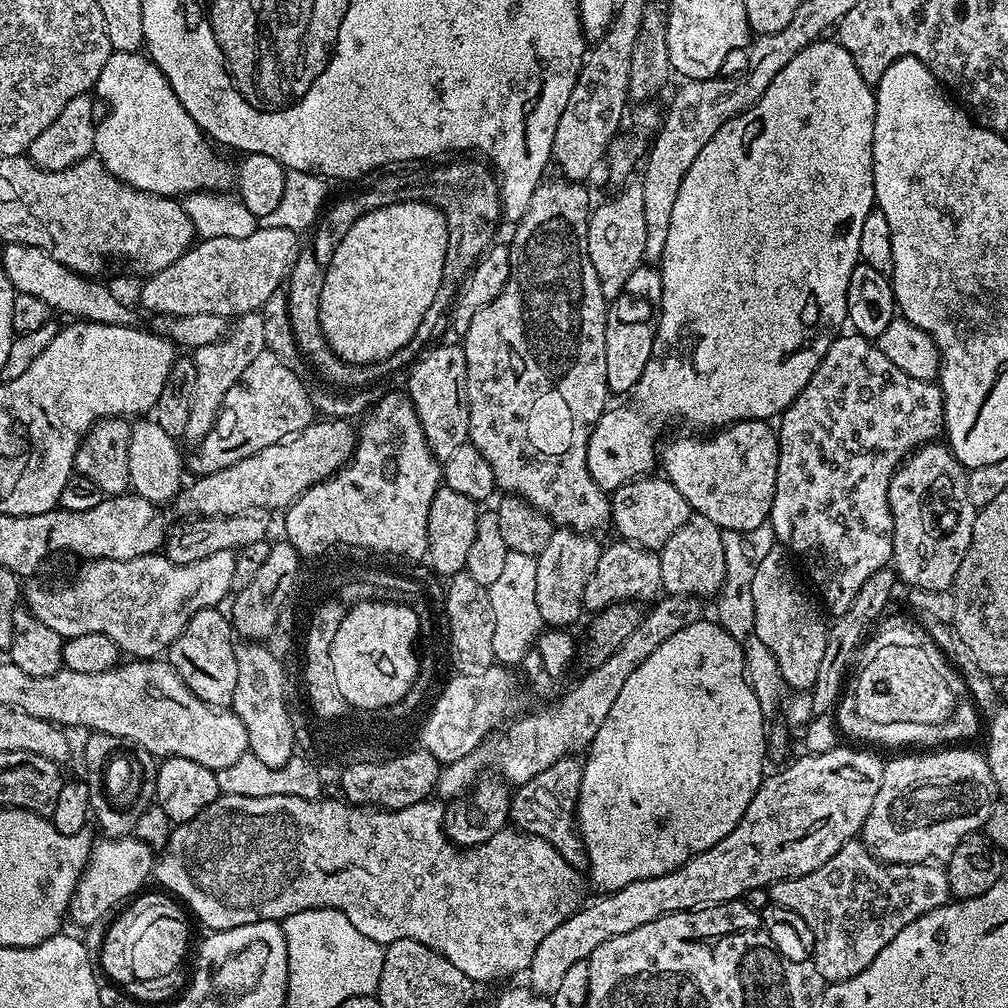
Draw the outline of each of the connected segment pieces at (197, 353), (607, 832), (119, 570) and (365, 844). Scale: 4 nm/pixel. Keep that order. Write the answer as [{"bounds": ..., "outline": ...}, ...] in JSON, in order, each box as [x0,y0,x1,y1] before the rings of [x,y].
[{"bounds":[183,311,266,445],"outline":[[[259,311],[248,312],[229,327],[224,339],[210,346],[202,346],[191,353],[190,358],[196,367],[196,377],[192,398],[188,401],[190,418],[186,421],[186,430],[183,434],[183,439],[189,440],[189,445],[199,444],[200,439],[212,429],[222,402],[226,398],[226,390],[230,390],[230,386],[234,386],[234,382],[242,378],[242,370],[246,370],[246,366],[250,366],[250,362],[254,362],[258,354],[266,351],[265,342],[266,334],[262,330]]]},{"bounds":[576,618,766,894],"outline":[[[701,618],[701,619],[699,619],[699,620],[697,620],[697,621],[696,621],[696,622],[694,622],[694,623],[693,623],[693,624],[692,624],[692,625],[690,625],[690,626],[686,626],[686,628],[685,628],[685,629],[682,629],[682,630],[680,630],[680,631],[679,631],[679,632],[678,632],[678,633],[676,633],[676,634],[673,634],[673,635],[671,635],[671,636],[670,636],[670,638],[668,638],[668,639],[667,639],[667,640],[665,640],[665,641],[664,641],[664,642],[662,642],[662,644],[661,644],[661,645],[660,645],[660,646],[658,646],[658,648],[657,648],[657,649],[656,649],[656,650],[654,650],[654,654],[650,654],[650,656],[649,656],[649,657],[648,657],[648,658],[646,658],[646,660],[645,660],[645,661],[644,661],[644,662],[642,662],[642,664],[641,664],[641,665],[640,665],[640,666],[638,666],[638,668],[637,668],[637,669],[635,669],[635,670],[634,670],[634,672],[633,672],[633,673],[632,673],[632,674],[630,674],[630,678],[628,678],[628,679],[626,679],[626,682],[625,682],[625,683],[623,683],[623,687],[622,687],[622,690],[620,690],[620,691],[619,691],[619,693],[618,693],[618,698],[616,698],[616,699],[615,699],[615,701],[614,701],[614,706],[612,706],[612,707],[611,707],[611,709],[610,709],[610,712],[609,712],[609,714],[608,714],[608,715],[606,715],[606,720],[605,720],[605,722],[603,722],[603,724],[602,724],[602,726],[600,726],[600,727],[599,727],[599,729],[598,729],[598,734],[596,734],[596,735],[594,735],[594,740],[593,740],[593,742],[592,742],[592,744],[591,744],[591,745],[589,745],[589,747],[588,747],[588,748],[587,748],[587,749],[586,749],[586,755],[585,755],[585,756],[584,756],[584,757],[583,757],[583,760],[582,760],[582,763],[583,763],[583,766],[584,766],[584,773],[583,773],[583,774],[582,774],[582,786],[581,786],[581,787],[580,787],[580,793],[579,793],[579,794],[578,794],[578,806],[577,806],[577,807],[576,807],[576,822],[577,822],[577,825],[578,825],[578,835],[579,835],[579,837],[580,837],[580,839],[581,839],[581,840],[583,840],[583,842],[584,842],[584,846],[585,846],[585,848],[587,848],[587,849],[588,849],[588,866],[587,866],[587,869],[586,869],[586,872],[587,872],[587,875],[588,875],[588,876],[589,876],[589,877],[590,877],[590,880],[591,880],[591,876],[590,876],[590,875],[592,875],[592,880],[593,880],[593,882],[594,882],[594,883],[596,883],[596,884],[597,884],[597,886],[598,886],[598,887],[600,887],[600,889],[599,889],[599,891],[600,891],[600,892],[601,892],[601,893],[604,893],[604,894],[607,894],[607,893],[609,893],[609,892],[617,892],[617,891],[618,891],[618,890],[619,890],[619,888],[621,888],[621,887],[622,887],[622,886],[626,886],[626,885],[627,885],[627,884],[629,884],[629,883],[630,883],[630,882],[634,882],[634,881],[635,881],[635,880],[645,880],[645,879],[646,879],[646,878],[658,878],[658,877],[659,877],[659,876],[665,876],[665,875],[666,875],[666,874],[667,874],[667,872],[673,872],[673,870],[674,870],[674,869],[676,869],[676,868],[680,868],[680,867],[681,867],[681,866],[682,866],[682,865],[684,865],[684,863],[685,863],[685,862],[686,862],[686,861],[688,861],[688,859],[689,859],[689,858],[690,858],[690,857],[691,857],[691,856],[697,856],[697,854],[699,854],[699,853],[700,853],[700,852],[706,852],[706,851],[708,851],[708,849],[709,849],[709,848],[713,848],[713,847],[714,847],[714,846],[715,846],[715,845],[716,845],[716,843],[718,843],[718,841],[719,841],[719,840],[721,840],[721,839],[722,839],[722,838],[726,838],[726,834],[730,834],[730,830],[734,830],[734,826],[735,826],[735,825],[736,825],[736,824],[737,824],[737,822],[739,822],[739,820],[740,820],[740,819],[741,819],[741,818],[742,818],[742,814],[746,814],[746,806],[750,806],[750,798],[754,798],[754,794],[755,794],[755,793],[756,793],[756,792],[757,792],[757,791],[758,791],[758,789],[760,789],[760,781],[761,781],[761,780],[763,780],[763,779],[764,779],[764,778],[765,778],[765,776],[766,776],[766,769],[765,769],[765,770],[764,770],[764,748],[765,748],[765,752],[766,752],[766,732],[765,732],[765,736],[764,736],[764,721],[766,721],[766,715],[765,715],[765,714],[764,714],[764,712],[763,712],[763,710],[762,710],[762,706],[760,706],[760,705],[759,705],[759,700],[758,700],[758,698],[757,698],[757,697],[756,697],[756,696],[755,696],[755,692],[754,692],[754,690],[753,690],[753,689],[752,689],[752,688],[751,688],[751,683],[750,683],[750,682],[749,682],[749,681],[748,681],[748,676],[747,676],[747,674],[746,674],[746,672],[745,672],[745,668],[744,668],[744,658],[743,658],[743,651],[742,651],[742,650],[741,650],[741,648],[740,648],[740,643],[739,643],[739,642],[738,642],[738,641],[735,641],[735,640],[734,640],[734,638],[732,638],[732,637],[731,637],[731,636],[730,636],[730,634],[728,634],[728,633],[727,633],[727,631],[726,631],[726,629],[724,629],[724,628],[723,628],[723,627],[722,627],[722,626],[721,626],[721,625],[720,625],[720,623],[717,623],[717,622],[713,622],[713,621],[712,621],[712,620],[711,620],[711,622],[710,622],[710,621],[708,621],[708,620],[707,620],[707,618]]]},{"bounds":[35,550,237,659],"outline":[[[220,550],[215,554],[210,554],[209,558],[199,559],[198,562],[188,564],[176,564],[169,562],[167,555],[163,553],[152,553],[150,555],[140,555],[138,558],[132,559],[100,559],[85,561],[84,577],[80,577],[79,583],[68,586],[67,590],[60,598],[49,599],[48,603],[42,610],[35,611],[36,616],[44,626],[48,626],[50,630],[58,634],[64,639],[72,639],[74,637],[81,637],[83,634],[105,634],[112,642],[114,642],[121,653],[128,655],[135,659],[155,659],[162,653],[167,651],[167,648],[173,644],[181,636],[182,630],[187,626],[190,618],[202,609],[219,607],[222,600],[229,597],[233,578],[236,574],[236,558],[237,553],[234,550],[226,551]]]},{"bounds":[154,794,585,985],"outline":[[[220,794],[197,816],[190,818],[184,824],[175,825],[169,831],[168,843],[164,845],[154,864],[154,880],[161,884],[157,885],[165,893],[179,898],[183,907],[188,912],[192,911],[205,924],[205,929],[214,932],[230,930],[234,926],[246,926],[259,920],[283,922],[290,914],[298,914],[307,908],[333,908],[346,914],[346,918],[354,922],[354,930],[362,930],[366,938],[382,946],[399,940],[413,940],[422,942],[422,946],[430,946],[438,954],[454,962],[454,966],[458,966],[458,970],[462,970],[462,974],[466,974],[466,978],[470,978],[477,985],[488,984],[491,980],[504,980],[507,976],[518,975],[519,972],[520,975],[527,973],[538,942],[542,942],[542,938],[546,938],[546,934],[550,934],[554,926],[558,926],[567,916],[581,907],[580,895],[584,892],[585,877],[571,864],[560,864],[560,872],[552,872],[552,888],[532,888],[532,904],[504,904],[504,912],[500,912],[500,904],[456,904],[456,900],[472,900],[472,896],[468,896],[468,888],[460,888],[460,880],[456,880],[456,876],[460,876],[460,868],[444,868],[444,864],[440,864],[440,860],[436,858],[436,852],[432,852],[434,848],[444,848],[450,841],[444,832],[445,811],[445,805],[432,798],[421,800],[414,806],[400,808],[397,812],[389,812],[349,804],[340,798],[303,800],[300,797],[290,796],[244,797]]]}]

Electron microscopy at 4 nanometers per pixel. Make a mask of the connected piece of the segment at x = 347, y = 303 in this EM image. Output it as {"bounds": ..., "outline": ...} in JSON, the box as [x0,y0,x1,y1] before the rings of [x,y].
{"bounds":[320,199,450,366],"outline":[[[423,199],[398,200],[382,210],[374,210],[346,233],[338,242],[338,250],[324,268],[324,281],[320,295],[320,325],[328,339],[328,345],[350,366],[378,364],[390,358],[406,342],[414,338],[418,322],[430,310],[430,302],[438,294],[442,282],[446,254],[450,251],[448,219],[433,204]]]}

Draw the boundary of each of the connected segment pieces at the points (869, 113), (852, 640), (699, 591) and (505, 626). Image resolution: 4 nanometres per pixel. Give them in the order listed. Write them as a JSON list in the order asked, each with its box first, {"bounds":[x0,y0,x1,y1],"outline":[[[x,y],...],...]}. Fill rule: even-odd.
[{"bounds":[586,38,876,494],"outline":[[[820,38],[815,44],[806,46],[794,58],[790,58],[790,62],[786,62],[786,66],[782,66],[782,70],[778,70],[778,74],[774,78],[774,82],[770,82],[770,86],[766,86],[766,94],[751,108],[748,108],[742,114],[738,114],[732,120],[727,120],[726,123],[718,130],[718,134],[714,134],[714,138],[710,138],[710,142],[706,142],[706,146],[702,146],[702,151],[698,153],[698,158],[694,158],[694,163],[691,164],[690,170],[686,170],[686,178],[682,178],[682,186],[678,186],[678,199],[674,202],[674,211],[670,213],[670,234],[666,234],[666,246],[664,252],[660,255],[658,261],[658,271],[662,278],[662,314],[658,322],[658,330],[656,331],[656,341],[654,342],[654,350],[650,362],[646,362],[646,370],[642,370],[642,378],[636,383],[634,389],[634,397],[636,396],[636,404],[628,404],[625,408],[609,407],[604,415],[600,417],[590,434],[590,442],[586,452],[586,462],[590,474],[594,478],[594,482],[599,488],[603,488],[605,492],[611,494],[622,485],[628,484],[632,480],[641,479],[653,471],[652,468],[658,464],[658,444],[656,448],[656,439],[660,436],[660,431],[663,430],[664,424],[668,424],[677,416],[680,420],[685,420],[688,424],[693,424],[693,429],[704,430],[700,428],[708,428],[707,430],[719,430],[730,424],[737,424],[740,420],[762,420],[765,422],[771,421],[773,418],[779,417],[787,408],[792,405],[794,398],[798,398],[798,394],[802,394],[802,390],[806,386],[806,382],[810,382],[810,378],[814,374],[814,370],[818,368],[824,357],[824,350],[831,346],[837,338],[837,333],[841,331],[840,327],[845,327],[848,319],[848,307],[846,306],[846,294],[850,286],[850,274],[854,270],[854,266],[861,263],[860,251],[856,244],[862,239],[862,222],[866,222],[866,214],[870,214],[874,210],[876,195],[874,194],[874,174],[872,173],[872,139],[874,138],[874,118],[876,117],[876,94],[873,85],[866,83],[862,78],[862,74],[858,72],[858,66],[854,64],[854,58],[850,58],[850,54],[843,46],[835,39],[826,40]]]},{"bounds":[810,567,898,714],"outline":[[[891,567],[878,570],[866,578],[862,590],[854,598],[850,610],[846,614],[835,617],[828,629],[828,641],[826,651],[822,653],[822,663],[818,666],[818,678],[814,678],[810,689],[810,703],[817,713],[828,714],[837,707],[841,699],[840,691],[844,688],[844,675],[848,672],[848,663],[860,644],[860,636],[868,632],[868,627],[884,612],[884,607],[892,600],[892,591],[898,588],[898,577]]]},{"bounds":[659,516,724,597],"outline":[[[689,516],[685,524],[674,530],[663,548],[659,549],[663,591],[669,596],[715,597],[724,584],[720,579],[722,548],[722,530],[718,525],[705,516]]]},{"bounds":[487,552,545,666],"outline":[[[508,552],[506,563],[500,577],[487,589],[490,594],[490,606],[494,610],[494,661],[500,666],[513,666],[520,664],[528,656],[528,651],[533,651],[542,629],[545,627],[542,614],[538,614],[538,602],[534,602],[534,586],[538,582],[538,570],[536,569],[536,557]]]}]

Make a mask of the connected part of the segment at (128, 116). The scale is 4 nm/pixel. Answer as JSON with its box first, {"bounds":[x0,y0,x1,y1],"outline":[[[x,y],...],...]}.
{"bounds":[96,52,232,198],"outline":[[[113,52],[106,58],[106,66],[102,66],[102,74],[98,78],[100,83],[100,92],[104,96],[109,96],[112,102],[112,113],[110,114],[108,124],[104,124],[104,128],[100,128],[100,151],[96,156],[108,167],[110,174],[114,174],[124,184],[128,184],[136,192],[146,192],[154,196],[171,196],[173,198],[183,198],[194,192],[202,192],[205,190],[228,190],[232,184],[232,168],[220,156],[212,153],[213,145],[209,143],[200,127],[194,122],[194,118],[190,118],[190,114],[186,114],[186,106],[182,106],[182,102],[178,102],[178,96],[174,94],[174,90],[170,86],[167,78],[162,74],[162,70],[158,70],[158,66],[153,60],[148,59],[147,55],[140,52]]]}

